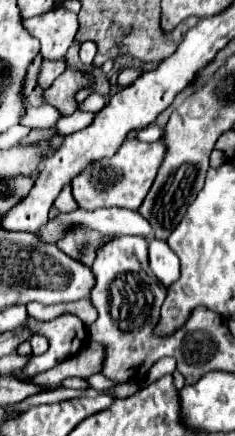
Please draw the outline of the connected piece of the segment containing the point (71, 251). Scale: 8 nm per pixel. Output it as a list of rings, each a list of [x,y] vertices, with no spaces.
[[[72,226],[68,228],[68,232],[56,242],[56,246],[66,252],[70,258],[90,266],[96,260],[98,250],[108,244],[112,238],[104,236],[96,230],[90,230],[86,226]]]

